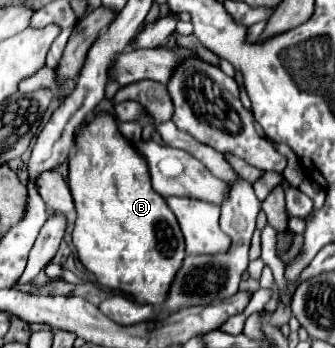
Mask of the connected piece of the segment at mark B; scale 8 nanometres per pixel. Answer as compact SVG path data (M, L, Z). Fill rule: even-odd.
M98 112L90 122L78 128L76 136L74 154L68 160L68 186L78 214L72 230L78 258L96 276L98 284L132 294L138 302L160 302L184 258L184 238L176 216L166 200L152 188L146 158L124 134L120 134L114 114Z

